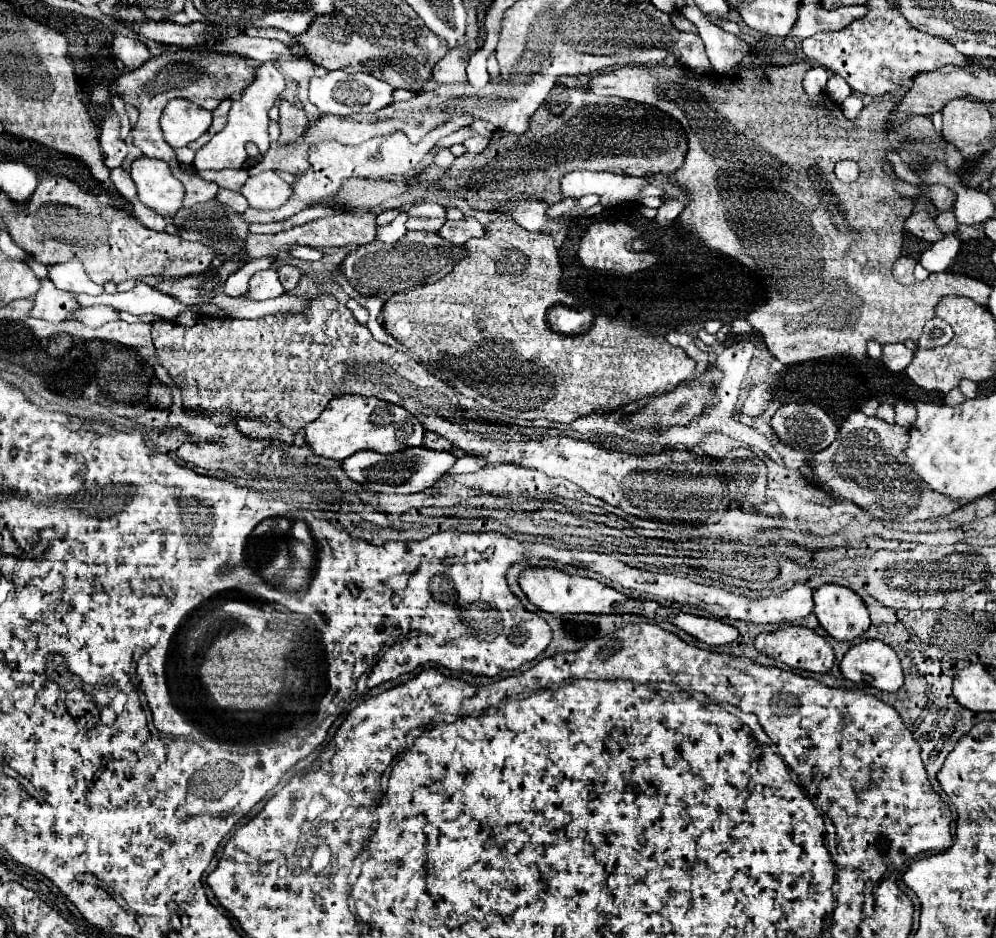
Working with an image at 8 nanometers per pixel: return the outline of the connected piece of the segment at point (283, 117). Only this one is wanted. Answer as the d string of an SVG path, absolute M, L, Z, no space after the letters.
M282 100L279 104L278 125L282 129L280 144L291 145L307 128L308 117L304 110Z

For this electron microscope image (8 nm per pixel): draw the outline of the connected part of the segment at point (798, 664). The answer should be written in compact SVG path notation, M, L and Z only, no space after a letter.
M788 625L774 633L762 633L756 637L756 649L800 671L828 673L834 663L832 647L808 627Z

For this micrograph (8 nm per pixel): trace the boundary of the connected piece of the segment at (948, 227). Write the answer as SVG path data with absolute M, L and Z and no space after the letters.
M954 211L940 213L940 215L936 217L936 223L938 223L938 227L942 229L942 233L954 233L954 231L956 231L956 217L954 217Z

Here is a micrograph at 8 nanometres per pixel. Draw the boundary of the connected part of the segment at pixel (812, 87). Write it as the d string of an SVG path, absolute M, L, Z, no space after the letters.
M814 67L806 73L804 77L804 87L808 95L818 95L820 91L826 89L826 81L828 81L828 69L822 67Z

